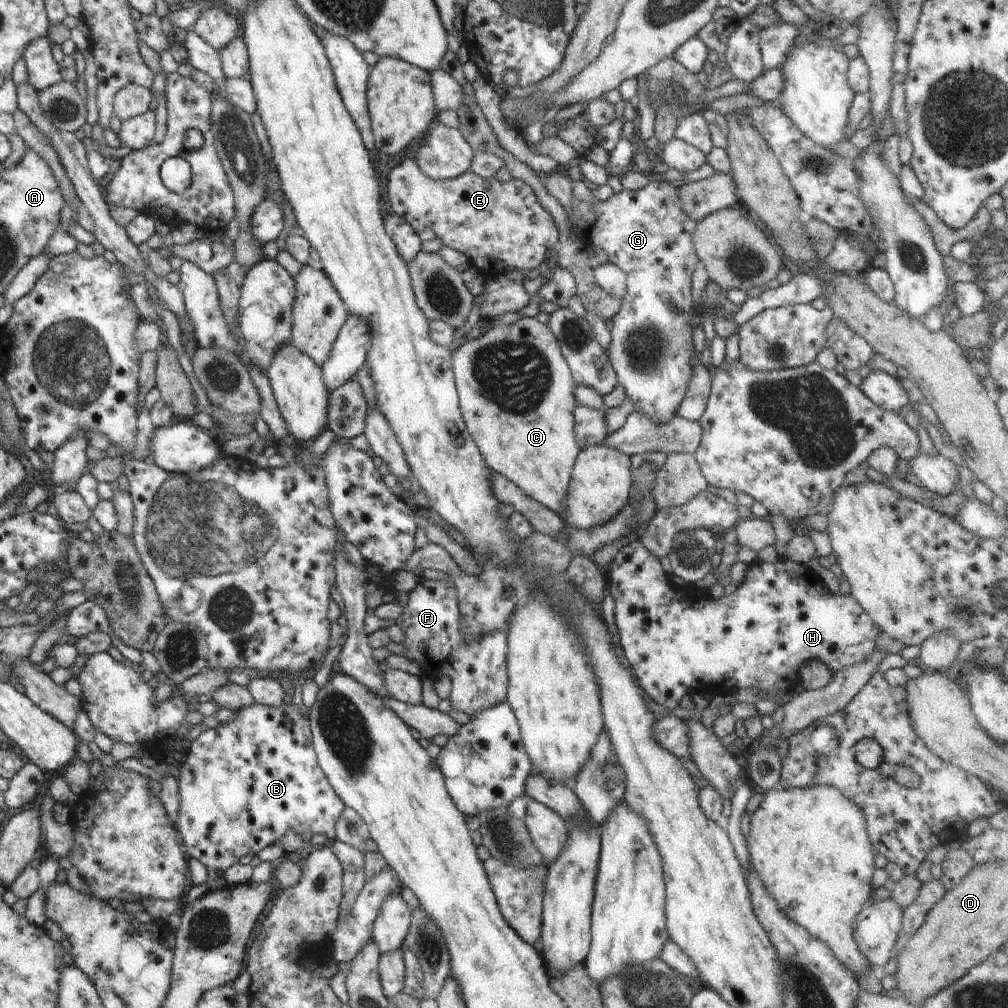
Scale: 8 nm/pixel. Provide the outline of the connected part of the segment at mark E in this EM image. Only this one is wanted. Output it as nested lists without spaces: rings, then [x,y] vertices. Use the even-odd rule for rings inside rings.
[[[405,155],[403,161],[388,174],[385,192],[388,194],[392,212],[404,218],[417,233],[424,228],[430,228],[447,249],[462,252],[482,271],[487,266],[496,266],[498,272],[507,272],[516,268],[523,272],[544,267],[548,252],[558,246],[559,232],[552,215],[540,204],[533,188],[530,188],[522,179],[500,182],[496,177],[485,179],[472,170],[468,170],[450,180],[434,180],[428,178],[418,168],[412,156]]]

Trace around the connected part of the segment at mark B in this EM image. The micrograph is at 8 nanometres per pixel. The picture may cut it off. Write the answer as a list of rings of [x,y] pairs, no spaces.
[[[255,702],[252,706],[247,706],[245,709],[236,711],[236,713],[233,714],[233,718],[227,722],[220,723],[220,725],[215,728],[202,731],[201,734],[191,742],[190,748],[187,750],[187,756],[184,759],[183,766],[179,768],[180,776],[177,782],[180,793],[180,810],[176,822],[176,829],[181,849],[185,852],[186,857],[200,860],[207,868],[224,871],[228,867],[236,864],[242,856],[246,856],[246,854],[257,855],[258,852],[262,852],[266,846],[280,843],[280,840],[284,838],[284,834],[286,834],[288,830],[292,830],[292,832],[296,832],[296,834],[300,835],[303,832],[322,834],[322,836],[326,836],[328,843],[335,839],[335,824],[346,806],[334,792],[332,785],[328,782],[324,771],[318,764],[312,744],[309,718],[299,713],[293,704],[284,703],[279,707],[273,707]]]

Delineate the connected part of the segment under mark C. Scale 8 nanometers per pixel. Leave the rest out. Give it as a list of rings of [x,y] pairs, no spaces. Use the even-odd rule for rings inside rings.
[[[522,317],[518,321],[510,325],[500,324],[492,328],[484,335],[471,340],[470,342],[458,343],[452,350],[452,372],[455,378],[455,387],[459,398],[459,407],[467,426],[468,432],[472,440],[476,443],[484,462],[490,470],[506,477],[511,483],[514,483],[524,494],[542,504],[543,507],[549,508],[555,512],[560,518],[565,514],[565,501],[567,500],[567,490],[571,479],[571,472],[575,465],[579,446],[576,442],[575,435],[575,418],[573,410],[577,405],[574,398],[575,382],[572,378],[571,370],[567,365],[566,359],[562,356],[558,341],[553,335],[548,325],[538,321],[536,317]]]

